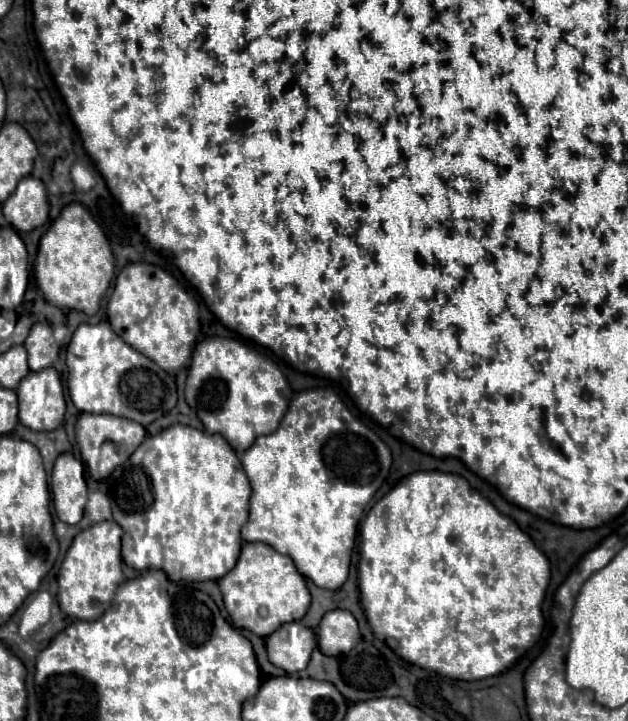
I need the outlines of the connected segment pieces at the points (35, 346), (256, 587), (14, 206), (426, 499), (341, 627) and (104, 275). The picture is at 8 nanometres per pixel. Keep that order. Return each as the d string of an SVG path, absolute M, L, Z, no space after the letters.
M35 323L31 327L29 337L25 339L25 349L29 355L31 371L41 371L45 367L51 367L59 355L59 345L53 339L53 331L45 323Z
M243 543L237 565L219 579L219 589L231 623L259 637L271 635L271 631L277 631L283 623L301 621L311 603L305 579L295 569L293 559L289 555L279 555L279 551L267 543Z
M31 175L21 179L19 187L3 203L3 215L17 231L31 231L45 225L49 219L49 201L43 181Z
M417 471L407 475L395 489L391 489L383 499L379 499L361 523L361 561L359 561L359 591L363 599L365 617L373 633L385 641L401 659L419 665L427 671L435 671L449 679L479 681L485 677L499 675L512 667L529 647L539 639L543 631L541 603L545 599L545 589L551 581L551 569L547 557L535 547L527 533L523 533L515 521L501 515L479 491L475 491L461 475L441 473L441 471Z
M335 609L323 615L317 639L319 649L325 655L345 655L359 639L359 627L355 617L345 609Z
M71 203L41 237L34 275L45 301L51 305L95 315L99 311L101 297L115 277L115 267L111 245L102 228L95 223L85 205Z

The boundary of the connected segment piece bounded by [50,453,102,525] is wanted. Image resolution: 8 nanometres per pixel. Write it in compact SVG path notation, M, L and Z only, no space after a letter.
M63 453L57 457L50 476L50 491L57 517L71 525L79 523L84 515L89 517L89 495L102 493L88 490L83 463L71 453Z

